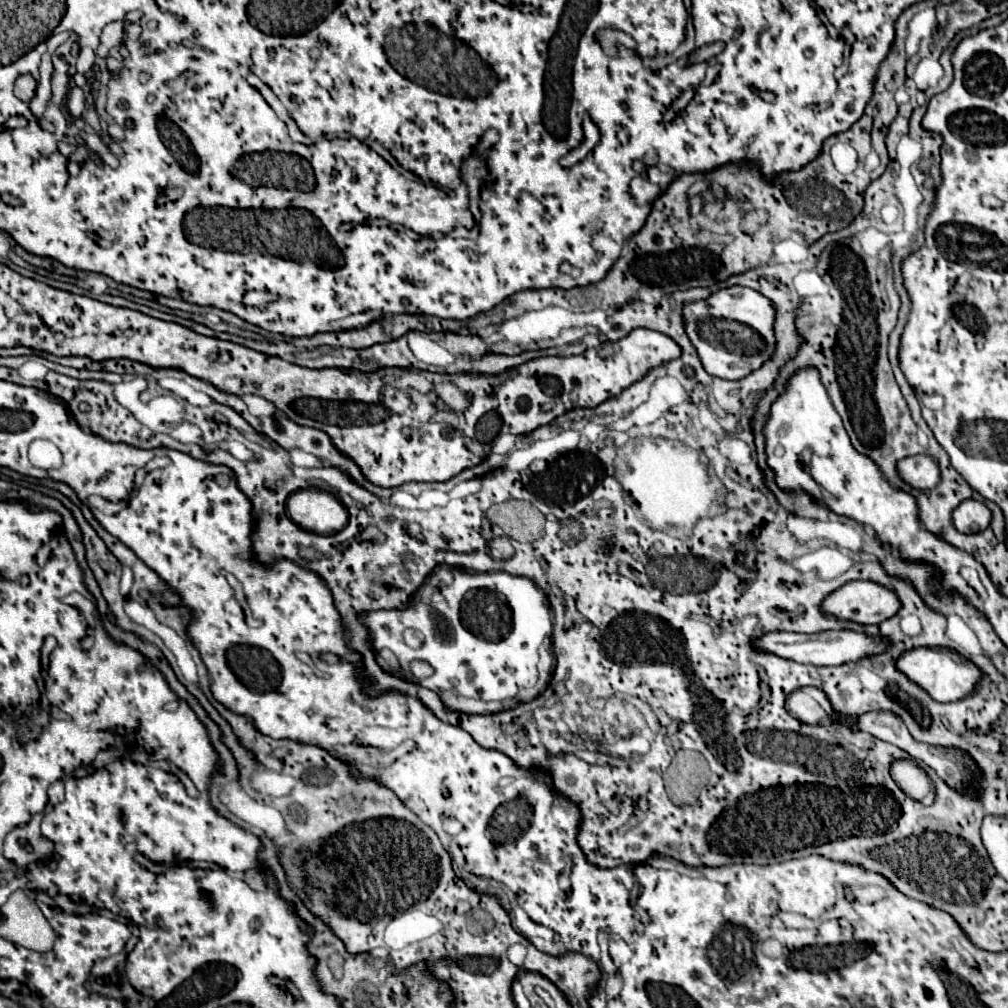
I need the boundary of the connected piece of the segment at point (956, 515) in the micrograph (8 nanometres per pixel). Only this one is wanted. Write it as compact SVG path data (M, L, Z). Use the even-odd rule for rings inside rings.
M977 500L961 502L961 506L957 506L957 510L953 512L953 524L963 534L975 534L985 530L991 518L993 518L993 512L983 502L977 502Z

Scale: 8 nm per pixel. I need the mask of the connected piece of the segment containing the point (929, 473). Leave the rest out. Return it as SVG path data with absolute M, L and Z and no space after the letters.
M925 454L903 458L897 464L897 470L905 482L909 482L913 488L919 488L919 490L935 488L937 482L941 482L941 470L937 460Z

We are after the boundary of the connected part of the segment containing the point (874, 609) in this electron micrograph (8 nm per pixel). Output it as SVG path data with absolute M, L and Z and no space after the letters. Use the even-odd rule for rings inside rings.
M847 582L825 598L823 610L839 620L855 620L859 624L879 624L901 610L901 600L891 588L877 582Z

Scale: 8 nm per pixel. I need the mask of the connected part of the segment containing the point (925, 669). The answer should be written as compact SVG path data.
M915 648L911 652L905 652L897 660L897 668L907 674L909 680L925 688L937 702L955 702L967 698L969 694L973 694L973 690L981 684L983 678L983 672L977 664L963 658L951 648Z

